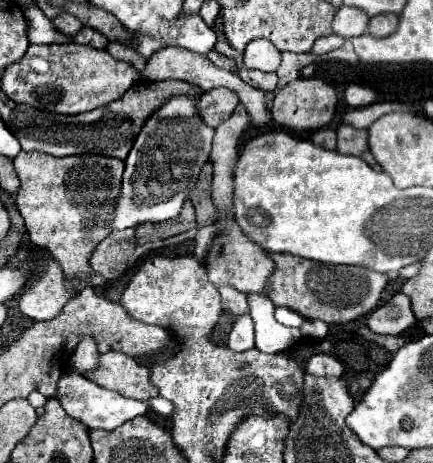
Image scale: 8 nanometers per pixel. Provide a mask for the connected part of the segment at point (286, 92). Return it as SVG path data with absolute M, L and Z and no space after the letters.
M296 79L284 85L282 89L276 89L274 101L272 101L272 119L280 127L294 129L294 131L316 131L326 127L336 111L336 91L324 83L322 79Z

